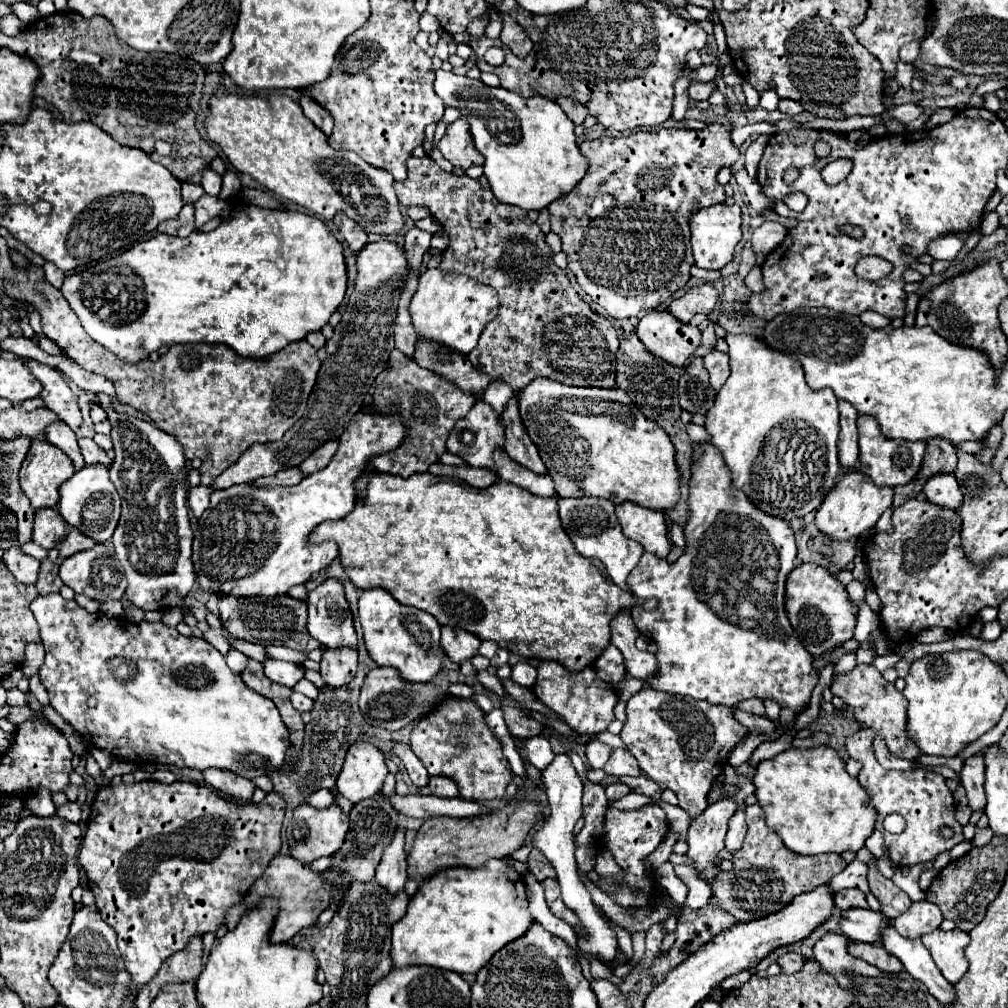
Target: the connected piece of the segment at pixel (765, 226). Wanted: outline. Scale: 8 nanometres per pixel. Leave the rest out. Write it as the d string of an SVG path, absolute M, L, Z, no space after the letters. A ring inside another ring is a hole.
M763 222L759 228L753 230L753 250L761 252L761 254L769 254L773 252L783 240L785 240L787 228L781 226L779 222Z

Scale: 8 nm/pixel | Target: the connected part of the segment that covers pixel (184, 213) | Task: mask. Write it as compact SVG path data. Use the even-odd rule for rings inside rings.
M187 204L181 208L179 216L173 220L165 220L157 226L159 234L171 234L171 236L189 236L195 230L195 222L193 222L193 206Z

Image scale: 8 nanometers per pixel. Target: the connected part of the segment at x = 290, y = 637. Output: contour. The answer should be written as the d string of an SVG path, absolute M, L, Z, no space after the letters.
M287 594L275 598L241 598L241 596L219 596L219 618L233 638L247 640L261 646L285 646L303 652L321 648L321 642L309 636L307 624L307 602L295 600Z

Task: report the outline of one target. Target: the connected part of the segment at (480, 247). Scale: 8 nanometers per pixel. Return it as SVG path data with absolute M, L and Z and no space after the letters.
M411 156L407 160L407 168L407 178L403 182L395 182L399 202L403 206L417 204L429 208L431 216L451 236L451 244L445 250L441 270L467 274L473 280L493 286L499 296L497 316L485 326L475 350L469 352L471 364L477 370L489 374L491 380L503 380L511 388L523 388L535 378L551 378L571 386L613 388L613 358L619 346L617 334L611 322L593 312L591 306L575 292L567 274L553 264L553 252L545 244L545 234L533 220L529 220L527 212L517 206L505 206L497 202L493 192L483 188L479 180L473 180L465 174L455 176L453 172L441 170L429 156Z

